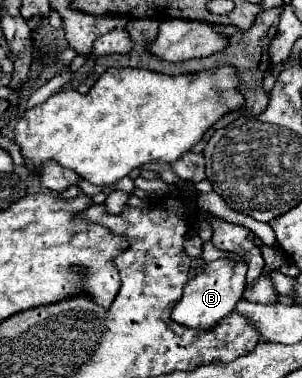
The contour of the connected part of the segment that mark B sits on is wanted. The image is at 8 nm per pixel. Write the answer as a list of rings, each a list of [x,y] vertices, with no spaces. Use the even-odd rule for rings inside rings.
[[[221,258],[221,260],[207,264],[201,274],[197,274],[193,280],[187,282],[183,298],[175,304],[171,312],[171,320],[187,328],[211,330],[219,320],[229,316],[237,300],[243,298],[241,292],[245,290],[245,274],[247,274],[245,262],[233,262],[227,258]]]

